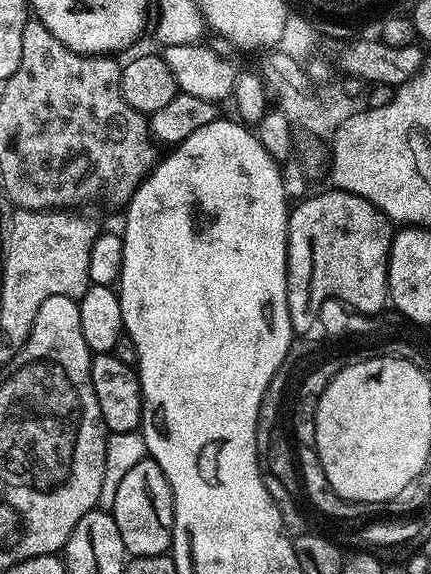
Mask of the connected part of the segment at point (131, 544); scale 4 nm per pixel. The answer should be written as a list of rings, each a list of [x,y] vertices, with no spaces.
[[[149,456],[140,460],[124,475],[124,480],[120,483],[120,488],[116,488],[116,500],[112,511],[116,520],[116,528],[120,528],[120,540],[124,540],[124,548],[130,558],[143,558],[144,556],[156,556],[167,553],[171,549],[174,541],[174,497],[172,488],[160,472],[160,464],[156,464]]]

